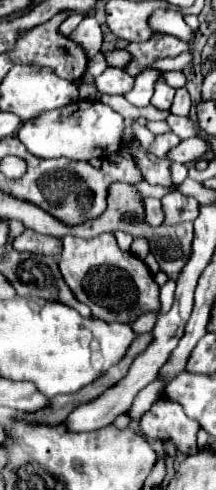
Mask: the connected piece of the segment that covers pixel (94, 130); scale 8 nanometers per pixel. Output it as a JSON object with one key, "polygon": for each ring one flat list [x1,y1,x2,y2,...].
{"polygon":[[77,100,63,108,41,114,35,122,23,122,17,136,27,146,27,150,39,158,71,158,71,160,91,160,115,154,123,144,123,116,111,106,97,100]]}

